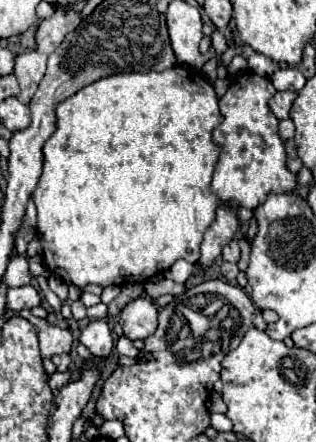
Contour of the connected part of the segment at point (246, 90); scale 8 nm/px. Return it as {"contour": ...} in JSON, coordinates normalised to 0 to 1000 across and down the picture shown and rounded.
{"contour":[[[801,163],[756,172],[712,217],[693,226],[699,244],[699,281],[674,294],[674,321],[699,335],[680,394],[674,394],[674,434],[693,443],[699,466],[687,475],[680,502],[649,525],[636,548],[636,606],[661,606],[693,579],[699,561],[744,534],[756,516],[756,493],[744,489],[744,466],[775,466],[807,475],[839,457],[851,439],[927,434],[934,425],[934,394],[908,385],[908,348],[896,321],[877,303],[883,271],[851,249],[845,231],[870,217],[870,199],[851,176],[813,172]]]}

